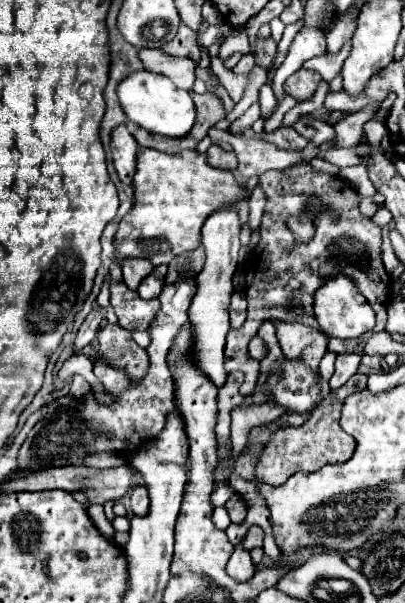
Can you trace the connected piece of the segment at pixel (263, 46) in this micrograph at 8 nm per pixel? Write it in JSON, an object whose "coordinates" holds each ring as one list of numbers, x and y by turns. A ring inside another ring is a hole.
{"coordinates":[[258,38,258,44,256,44,256,62,258,62,258,66,270,70,270,66,274,64,274,58,276,58,274,38]]}

